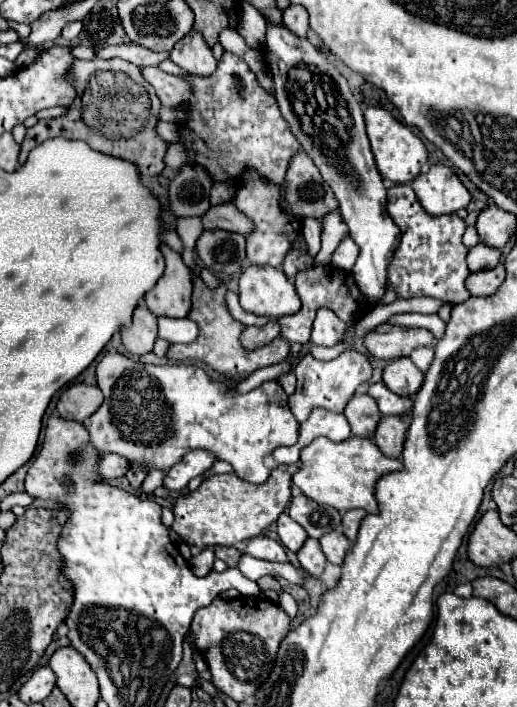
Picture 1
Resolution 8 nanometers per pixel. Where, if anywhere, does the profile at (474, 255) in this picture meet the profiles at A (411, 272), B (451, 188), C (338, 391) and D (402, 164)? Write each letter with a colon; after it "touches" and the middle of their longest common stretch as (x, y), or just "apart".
A: touches (466, 261)
B: apart
C: apart
D: apart

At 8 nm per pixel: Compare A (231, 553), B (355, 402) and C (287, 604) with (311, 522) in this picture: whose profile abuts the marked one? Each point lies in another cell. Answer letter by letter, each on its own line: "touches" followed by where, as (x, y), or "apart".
A: apart
B: apart
C: apart

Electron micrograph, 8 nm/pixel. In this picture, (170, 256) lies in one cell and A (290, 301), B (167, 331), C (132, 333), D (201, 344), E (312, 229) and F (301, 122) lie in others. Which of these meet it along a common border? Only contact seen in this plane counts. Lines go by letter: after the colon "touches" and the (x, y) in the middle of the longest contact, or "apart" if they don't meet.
A: apart
B: touches (172, 317)
C: touches (150, 309)
D: touches (191, 296)
E: apart
F: apart

